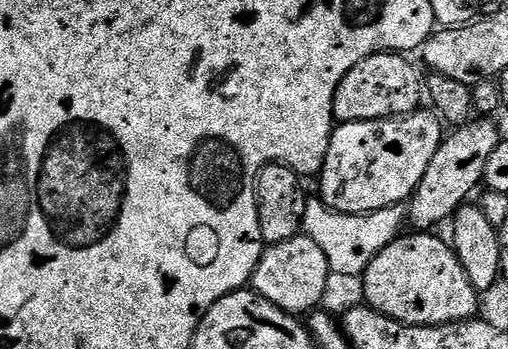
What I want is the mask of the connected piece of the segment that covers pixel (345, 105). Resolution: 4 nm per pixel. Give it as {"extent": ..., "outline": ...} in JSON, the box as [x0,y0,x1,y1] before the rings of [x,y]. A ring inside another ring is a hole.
{"extent":[333,53,423,123],"outline":[[[373,53],[359,63],[339,83],[333,100],[333,120],[340,123],[356,121],[387,121],[391,117],[406,117],[423,105],[423,77],[408,56],[400,53]]]}

